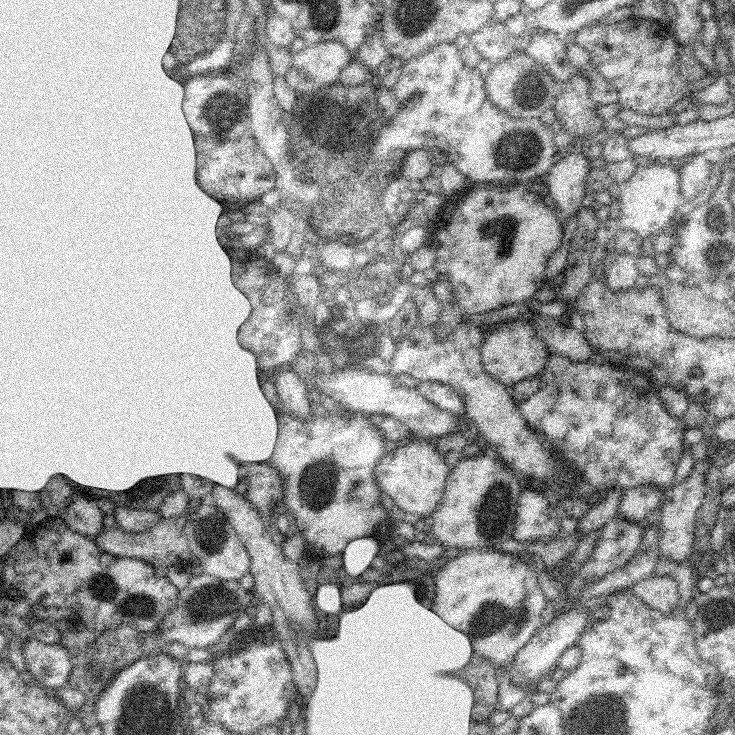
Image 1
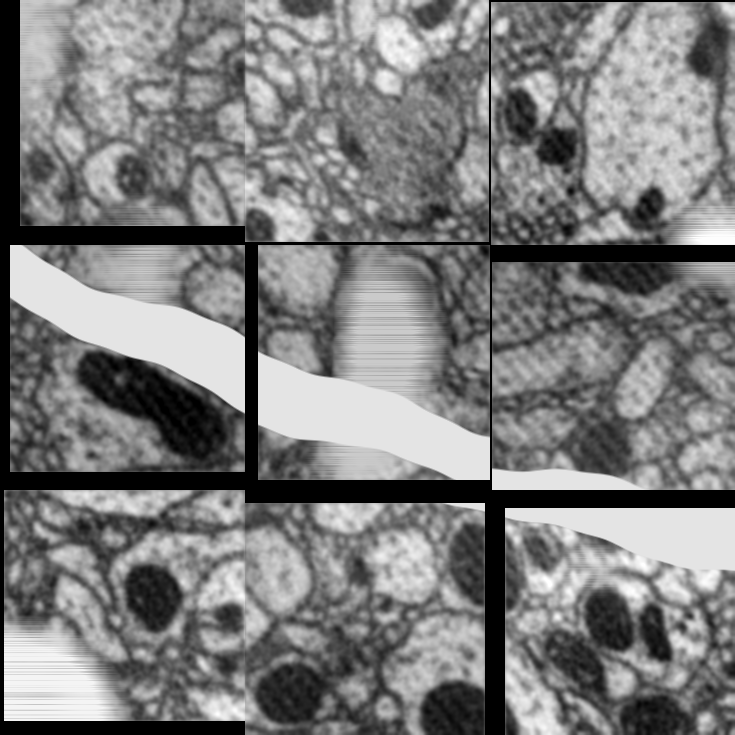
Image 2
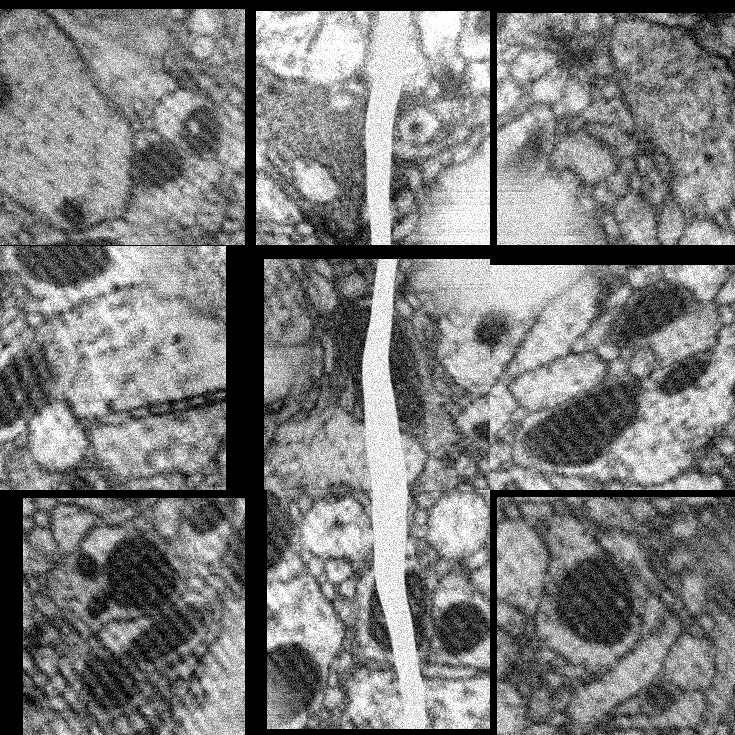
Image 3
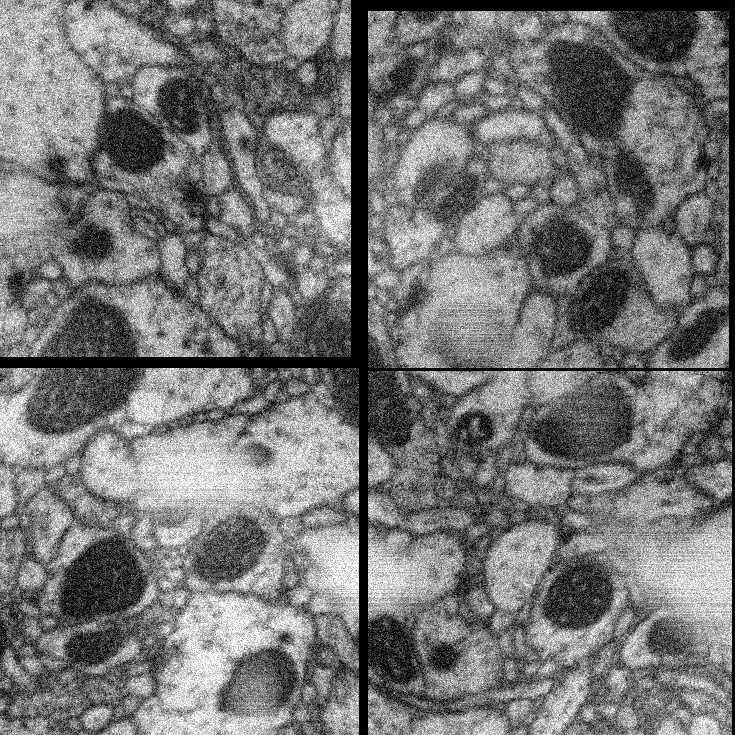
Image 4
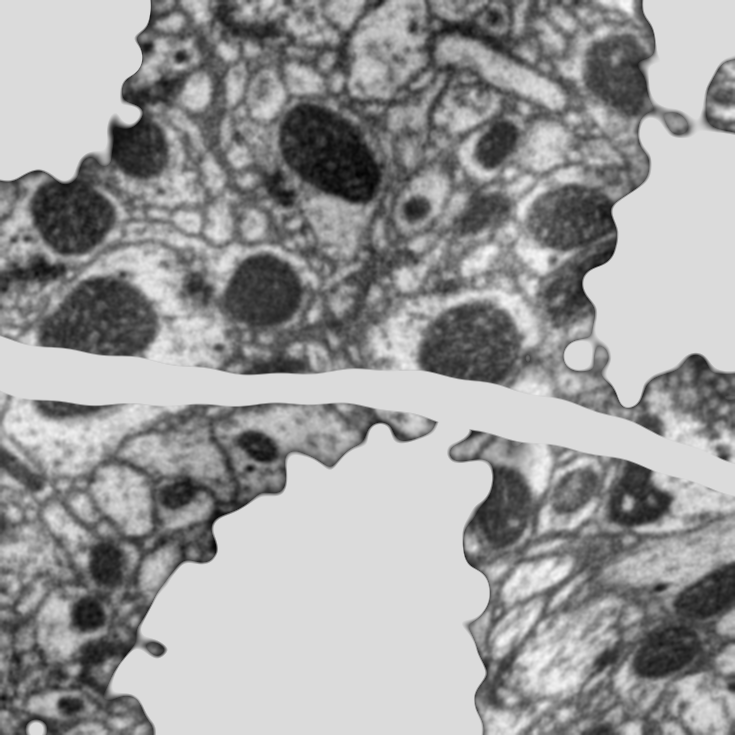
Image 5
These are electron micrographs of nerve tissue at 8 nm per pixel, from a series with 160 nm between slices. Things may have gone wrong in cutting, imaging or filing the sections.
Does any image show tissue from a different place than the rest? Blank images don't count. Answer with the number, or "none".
none

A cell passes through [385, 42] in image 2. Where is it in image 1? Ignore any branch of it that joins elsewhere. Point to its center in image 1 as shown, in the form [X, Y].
[322, 62]

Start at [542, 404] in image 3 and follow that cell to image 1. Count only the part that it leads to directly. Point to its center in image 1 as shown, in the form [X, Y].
[513, 352]

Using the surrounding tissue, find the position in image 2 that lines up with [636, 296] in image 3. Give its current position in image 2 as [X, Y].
[165, 209]

